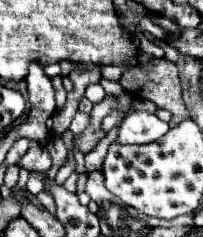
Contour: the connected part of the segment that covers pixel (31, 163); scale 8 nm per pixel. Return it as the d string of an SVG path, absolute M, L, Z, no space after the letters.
M33 146L27 150L27 154L19 160L19 166L35 172L49 172L51 168L51 156L43 146Z

